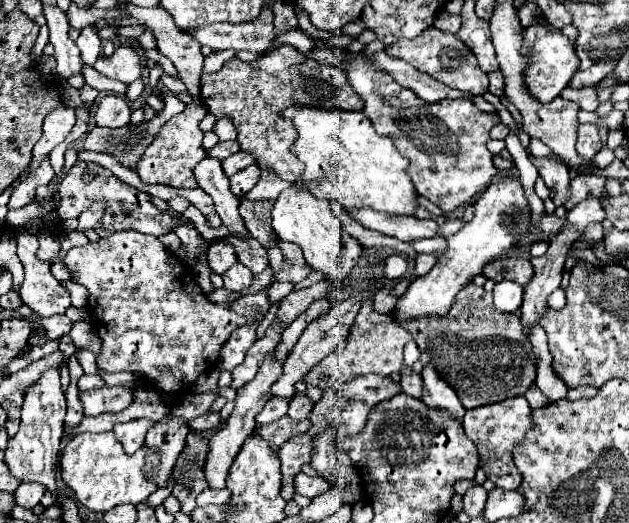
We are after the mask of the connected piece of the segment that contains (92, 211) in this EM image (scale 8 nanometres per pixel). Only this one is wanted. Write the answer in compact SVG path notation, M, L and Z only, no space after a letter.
M93 202L93 206L89 206L81 216L79 216L79 226L77 226L77 230L87 230L87 228L93 228L97 222L99 222L99 218L103 216L103 212L105 212L105 202Z

